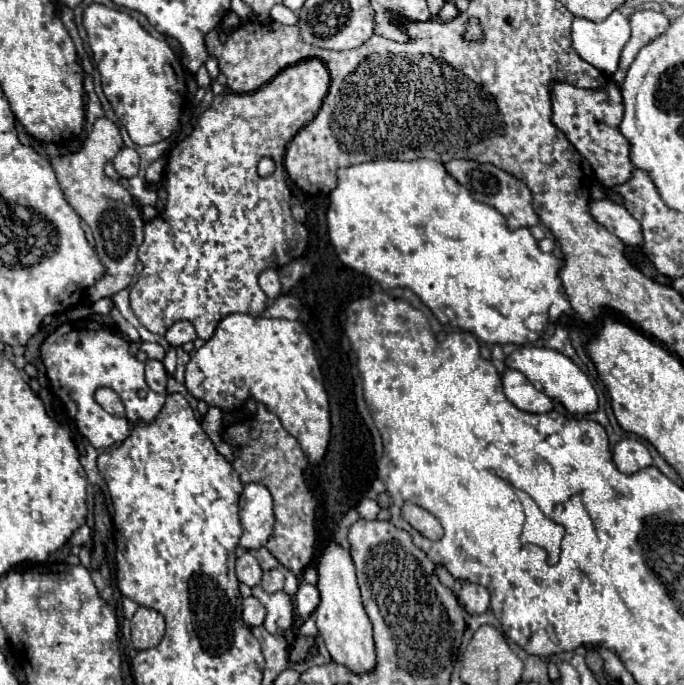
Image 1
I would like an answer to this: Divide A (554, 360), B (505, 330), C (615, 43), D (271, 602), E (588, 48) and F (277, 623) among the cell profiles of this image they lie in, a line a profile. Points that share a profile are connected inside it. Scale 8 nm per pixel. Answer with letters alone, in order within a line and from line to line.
A
B
C E
D F

